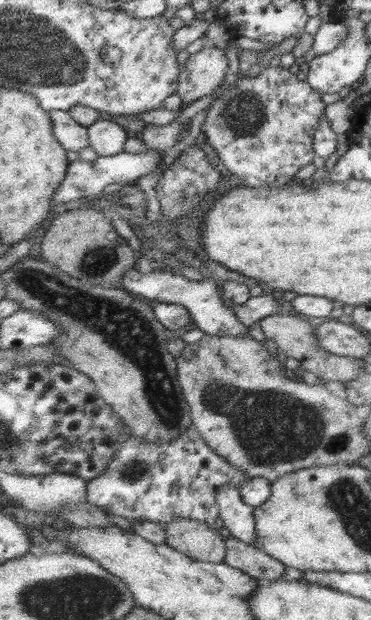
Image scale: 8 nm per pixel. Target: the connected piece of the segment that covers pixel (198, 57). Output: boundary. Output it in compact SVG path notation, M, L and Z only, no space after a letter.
M205 45L200 51L193 53L186 60L180 75L178 96L182 99L182 106L193 104L196 100L216 92L226 82L230 70L230 63L226 48L221 49Z

